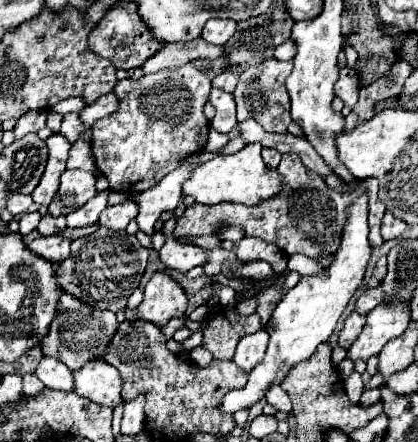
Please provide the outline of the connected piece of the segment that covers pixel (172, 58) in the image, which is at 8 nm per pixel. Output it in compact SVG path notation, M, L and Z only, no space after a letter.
M201 37L193 39L193 41L185 41L185 43L165 43L165 47L157 55L153 55L141 69L143 69L143 73L155 73L159 69L181 67L181 65L185 65L189 61L197 61L197 59L213 61L213 59L221 57L223 51L225 51L225 47L209 45Z

